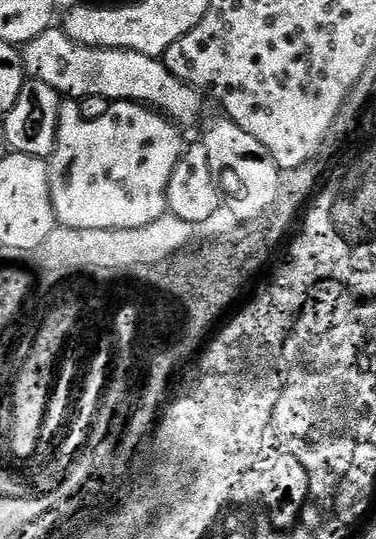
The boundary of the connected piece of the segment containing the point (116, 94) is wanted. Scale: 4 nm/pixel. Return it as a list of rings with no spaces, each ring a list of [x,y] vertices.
[[[51,28],[25,43],[20,50],[25,73],[33,81],[48,84],[56,92],[70,100],[88,96],[104,96],[111,102],[139,102],[159,114],[165,114],[171,122],[187,128],[202,114],[203,95],[188,84],[176,80],[168,72],[162,58],[144,56],[131,50],[113,50],[85,46],[66,35],[65,29]]]

